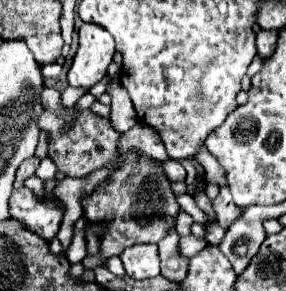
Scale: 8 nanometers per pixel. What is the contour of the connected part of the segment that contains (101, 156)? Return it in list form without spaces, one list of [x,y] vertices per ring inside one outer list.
[[[45,88],[45,92],[41,94],[41,100],[43,100],[43,116],[39,118],[39,128],[43,132],[49,134],[49,158],[55,162],[57,170],[65,176],[71,176],[71,178],[87,178],[93,170],[97,168],[111,168],[111,176],[99,184],[91,194],[83,196],[81,202],[83,202],[83,210],[85,210],[85,216],[89,222],[93,224],[99,224],[101,226],[101,232],[103,232],[103,240],[101,240],[101,254],[99,256],[87,256],[83,260],[85,268],[95,268],[99,266],[105,258],[111,258],[111,256],[119,256],[119,252],[123,252],[123,248],[127,246],[133,246],[133,244],[145,244],[145,242],[151,242],[151,244],[157,244],[163,236],[167,236],[175,222],[177,222],[177,216],[179,216],[179,204],[177,204],[177,196],[173,194],[171,190],[171,180],[167,178],[165,170],[163,170],[163,162],[147,156],[145,152],[141,150],[129,150],[129,152],[121,152],[119,150],[119,142],[121,142],[121,132],[117,132],[113,126],[111,126],[111,120],[109,118],[101,118],[97,116],[95,112],[91,110],[77,110],[77,106],[71,106],[71,108],[65,108],[61,104],[61,92],[55,90],[55,88]]]

